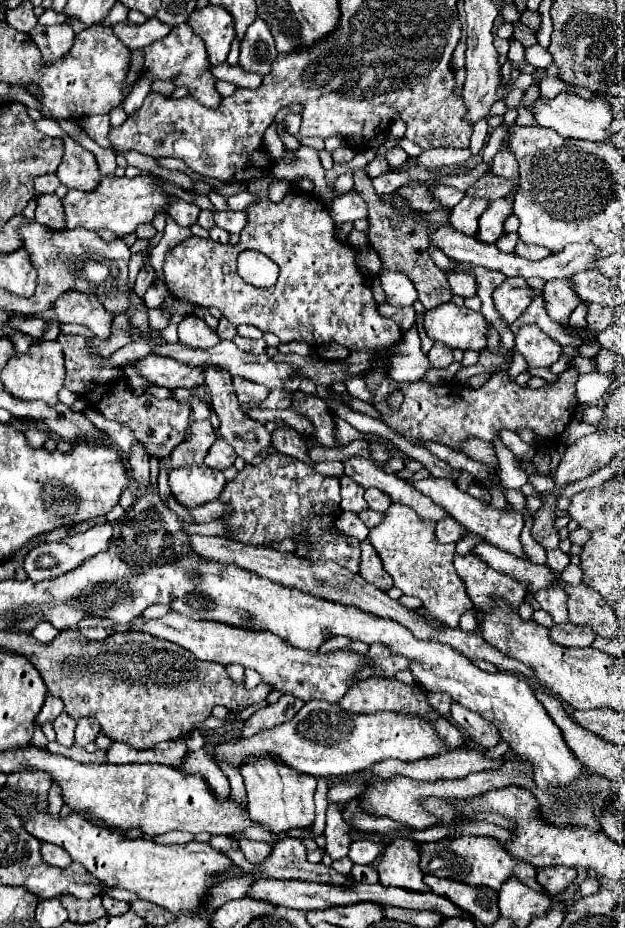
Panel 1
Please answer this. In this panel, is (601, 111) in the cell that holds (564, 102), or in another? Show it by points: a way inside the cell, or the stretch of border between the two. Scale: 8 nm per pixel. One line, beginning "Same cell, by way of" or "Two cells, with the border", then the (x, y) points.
Same cell, by way of (583, 114)

